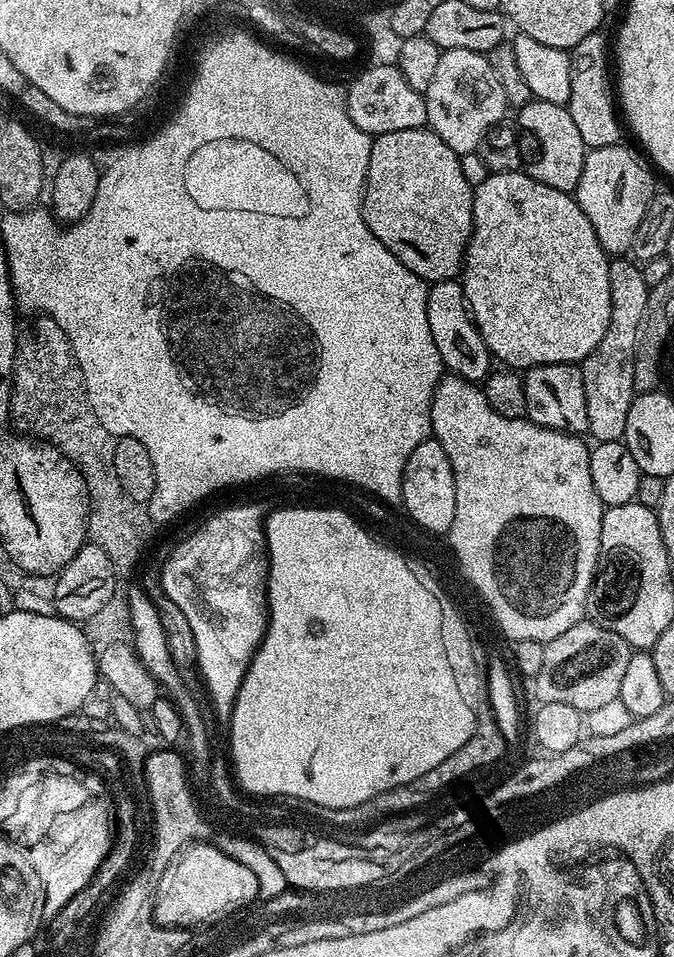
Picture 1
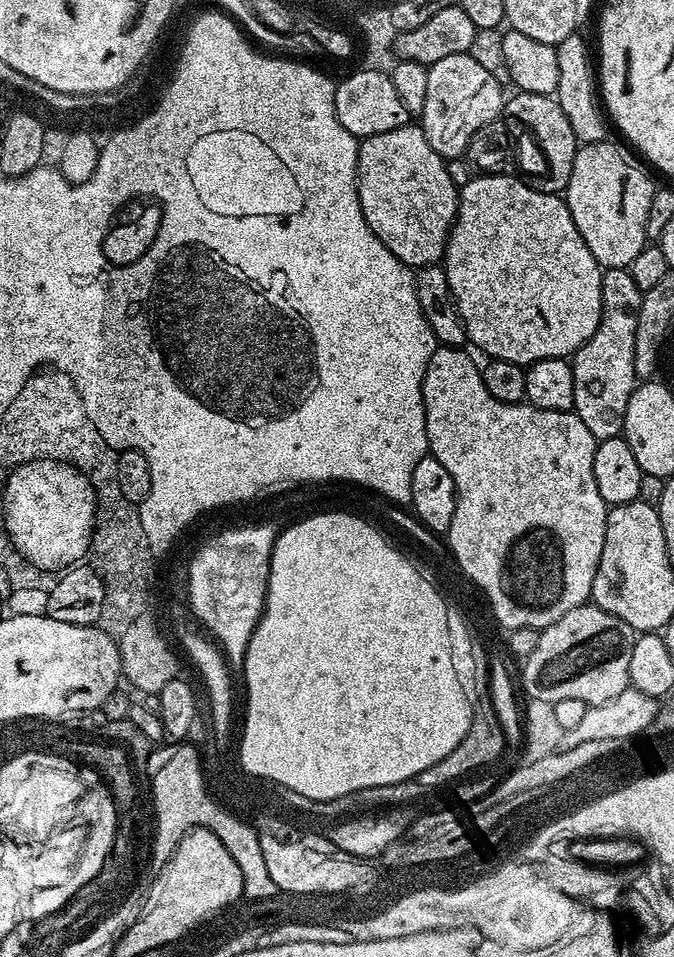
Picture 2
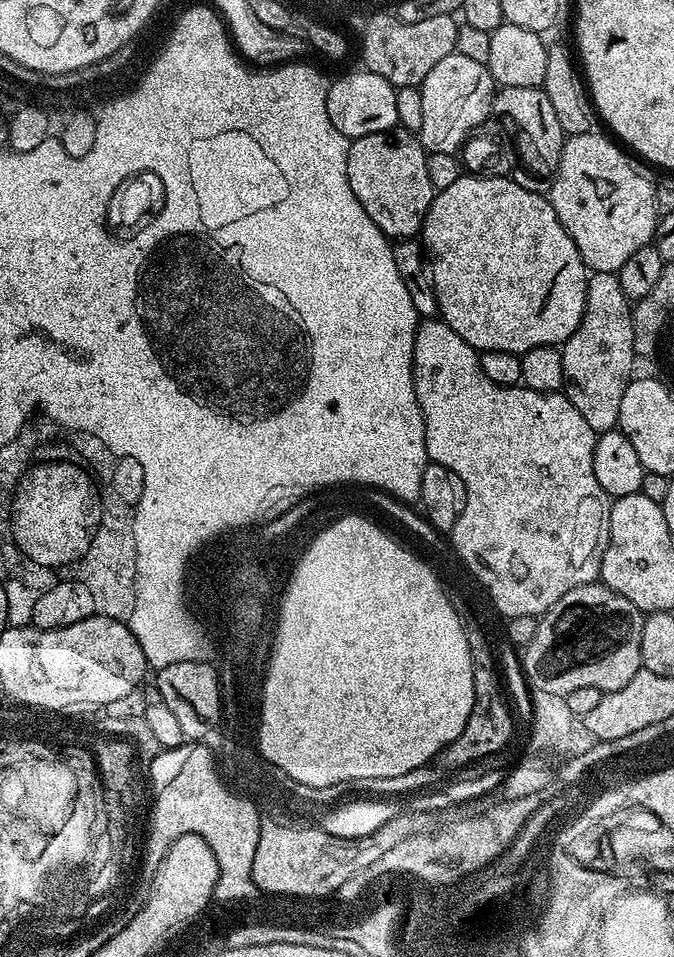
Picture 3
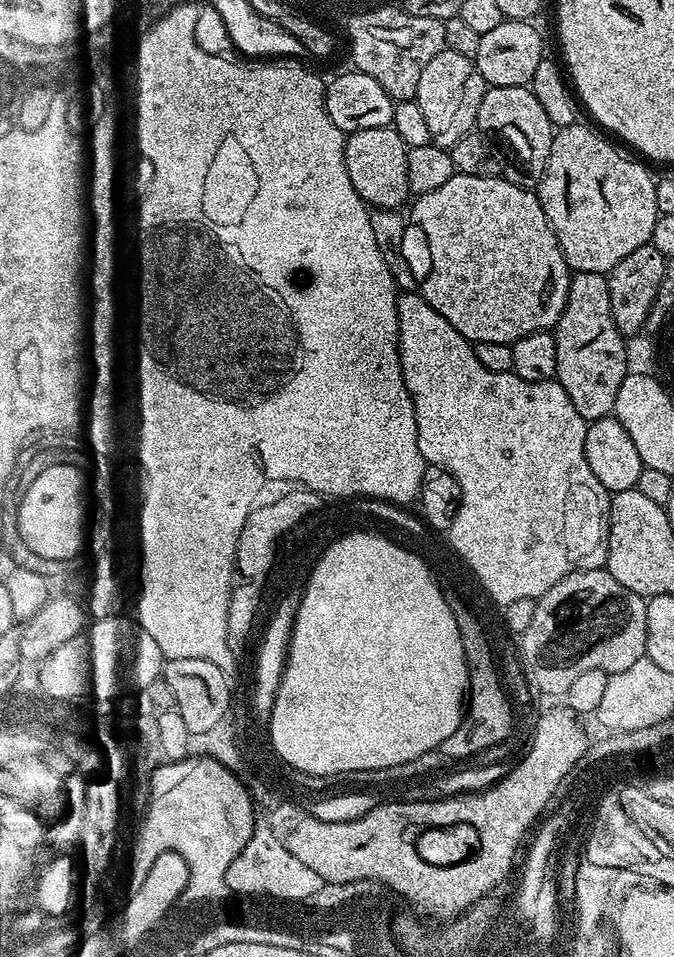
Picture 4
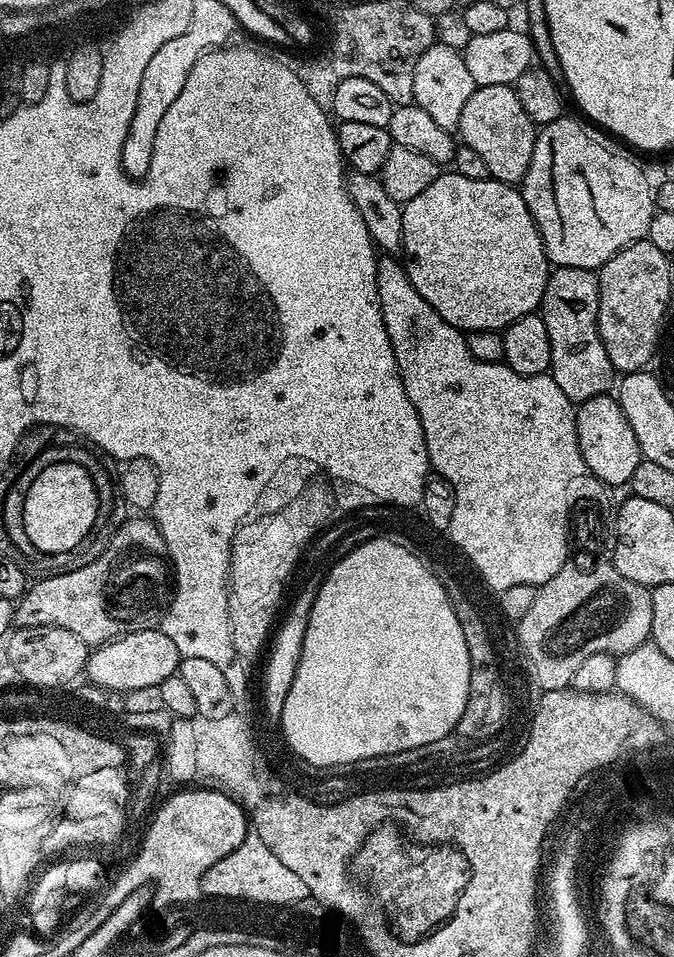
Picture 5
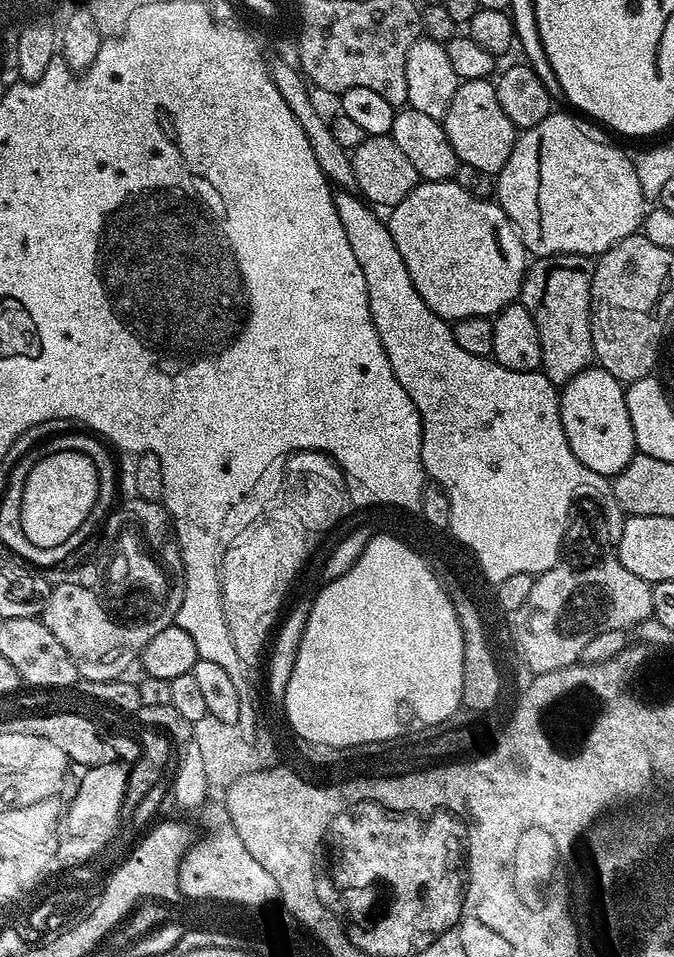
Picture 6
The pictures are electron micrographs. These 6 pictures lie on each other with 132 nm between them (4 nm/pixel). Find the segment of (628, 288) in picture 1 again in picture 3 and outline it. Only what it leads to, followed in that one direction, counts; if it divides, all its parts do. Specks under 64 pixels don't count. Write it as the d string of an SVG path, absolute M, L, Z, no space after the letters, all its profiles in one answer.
M592 272L586 286L586 310L582 322L562 345L562 366L568 401L586 418L597 434L613 431L619 425L622 394L633 379L632 363L638 360L634 350L633 301L622 290L615 272Z

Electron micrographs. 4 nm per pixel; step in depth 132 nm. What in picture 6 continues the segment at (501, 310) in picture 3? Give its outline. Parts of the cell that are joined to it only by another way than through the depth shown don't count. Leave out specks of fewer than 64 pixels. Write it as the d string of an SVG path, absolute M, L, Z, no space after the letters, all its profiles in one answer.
M430 180L417 183L401 204L391 209L386 223L420 297L449 322L468 316L495 317L507 304L513 303L524 285L524 273L530 263L521 233L499 203L481 198L452 180Z

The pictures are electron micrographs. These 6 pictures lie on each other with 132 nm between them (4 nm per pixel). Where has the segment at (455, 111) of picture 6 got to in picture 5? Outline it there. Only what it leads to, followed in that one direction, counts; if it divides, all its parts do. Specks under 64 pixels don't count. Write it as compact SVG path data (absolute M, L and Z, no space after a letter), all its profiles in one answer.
M513 85L477 86L474 94L462 106L462 118L458 129L463 147L475 150L486 161L489 177L513 186L523 181L534 154L534 142L538 125L526 114Z

